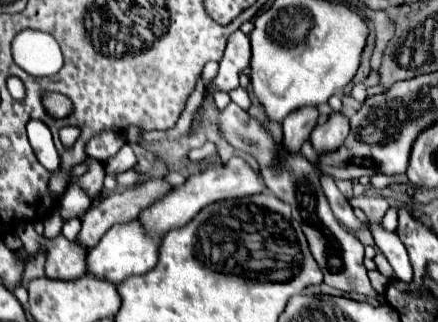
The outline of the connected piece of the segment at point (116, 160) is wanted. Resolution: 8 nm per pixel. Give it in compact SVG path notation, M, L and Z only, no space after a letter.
M123 145L123 149L111 157L107 163L103 163L105 167L105 175L117 175L117 173L123 173L123 171L129 171L133 169L137 163L135 159L135 153L129 145Z

